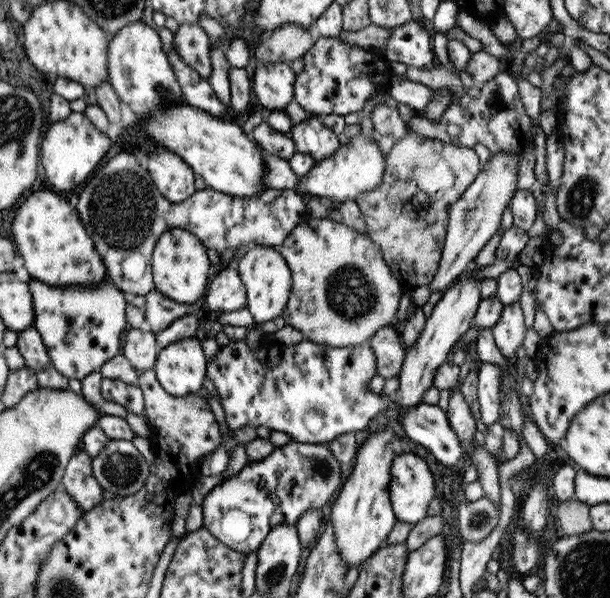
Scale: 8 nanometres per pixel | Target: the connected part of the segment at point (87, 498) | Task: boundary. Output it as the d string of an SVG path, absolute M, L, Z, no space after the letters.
M78 449L66 463L60 487L67 492L77 504L79 510L87 511L103 501L102 487L97 483L90 471L92 459L83 451Z

